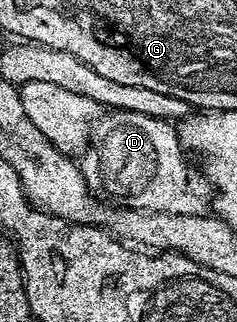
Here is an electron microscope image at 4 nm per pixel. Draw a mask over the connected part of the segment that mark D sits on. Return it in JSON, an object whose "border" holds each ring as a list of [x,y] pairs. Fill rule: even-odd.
{"border":[[[113,111],[96,124],[91,142],[80,156],[79,168],[90,192],[117,207],[204,215],[215,195],[213,184],[189,164],[188,157],[172,122],[134,111]]]}

